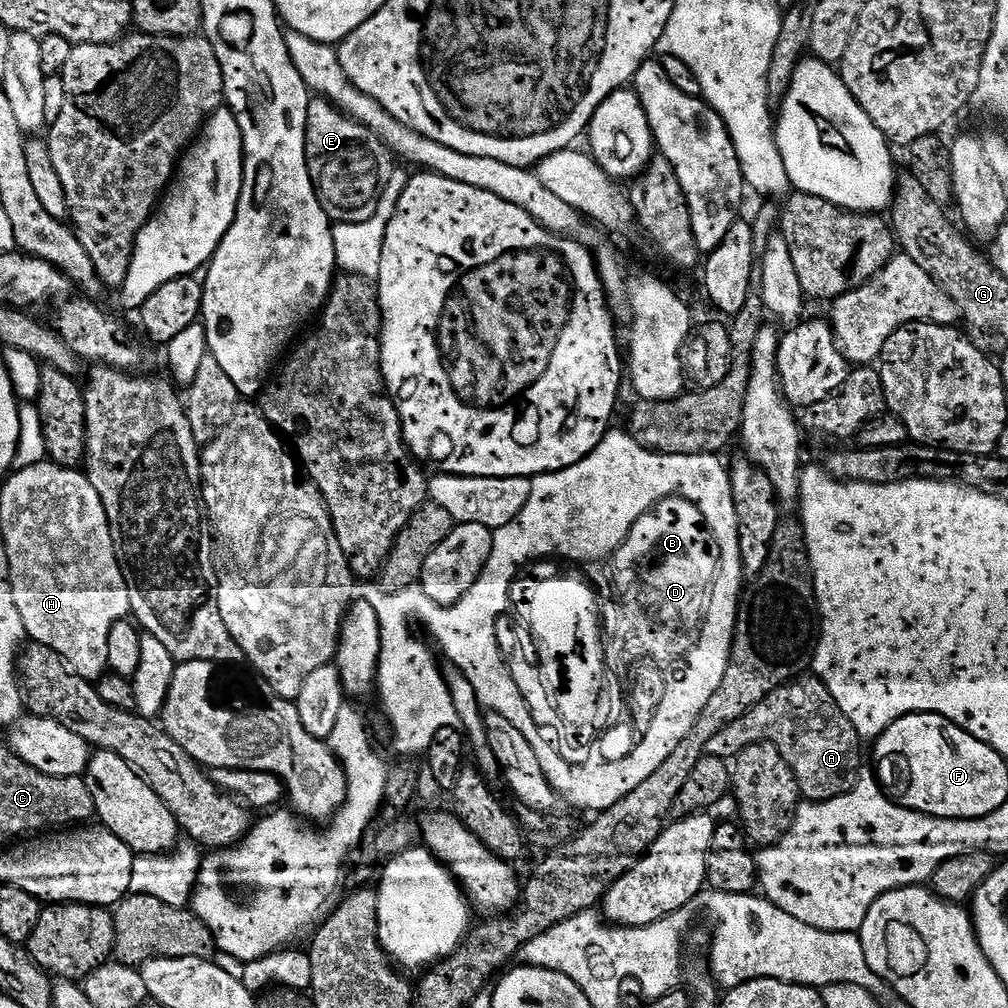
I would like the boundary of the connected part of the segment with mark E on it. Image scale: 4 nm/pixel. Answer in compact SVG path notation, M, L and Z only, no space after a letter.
M323 98L308 101L306 158L312 185L328 219L342 224L361 224L376 212L376 204L394 171L394 156L387 145Z

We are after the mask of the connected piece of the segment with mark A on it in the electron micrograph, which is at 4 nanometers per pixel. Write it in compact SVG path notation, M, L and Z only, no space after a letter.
M805 674L783 684L778 690L766 694L758 706L754 706L738 722L730 722L726 730L714 734L706 742L709 756L727 761L736 757L751 744L772 744L786 758L786 766L794 774L801 797L808 802L833 800L846 794L860 779L860 747L858 730L850 726L846 714L834 702L824 681L812 674Z

